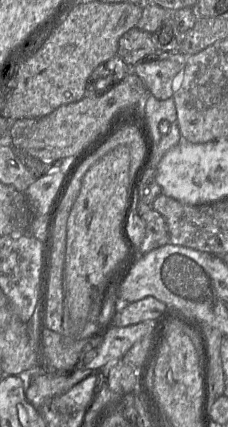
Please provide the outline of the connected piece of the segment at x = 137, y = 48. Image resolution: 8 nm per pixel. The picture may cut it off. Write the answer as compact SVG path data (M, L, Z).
M134 27L119 39L117 55L131 67L158 54L153 33Z

